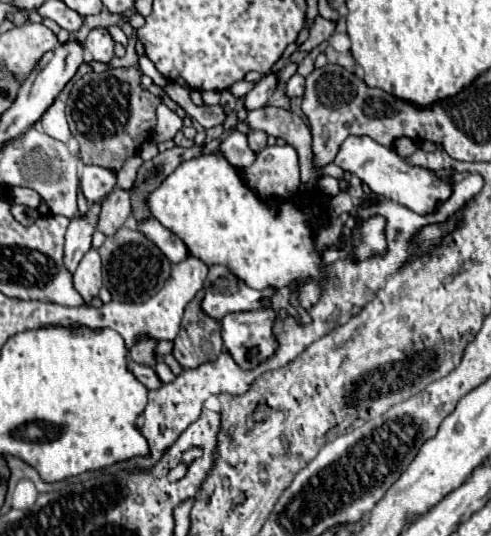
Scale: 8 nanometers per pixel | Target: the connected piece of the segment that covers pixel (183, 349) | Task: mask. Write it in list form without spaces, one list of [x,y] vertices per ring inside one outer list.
[[[215,265],[209,269],[209,277],[203,285],[203,289],[197,293],[197,297],[193,297],[193,301],[189,301],[189,305],[185,307],[185,315],[183,315],[183,321],[181,321],[181,331],[179,335],[175,337],[175,349],[173,349],[173,355],[175,359],[183,365],[183,369],[195,369],[197,365],[203,365],[205,361],[215,361],[221,351],[223,351],[223,341],[221,341],[221,325],[217,319],[213,317],[205,317],[205,313],[201,313],[201,297],[205,295],[205,289],[219,277],[225,277],[229,271],[221,265]]]

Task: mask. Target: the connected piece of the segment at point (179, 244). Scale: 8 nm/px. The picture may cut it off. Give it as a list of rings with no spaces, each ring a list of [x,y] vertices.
[[[147,219],[139,223],[139,231],[147,235],[171,263],[181,263],[187,257],[185,243],[179,237],[175,237],[169,229],[165,229],[157,219]]]

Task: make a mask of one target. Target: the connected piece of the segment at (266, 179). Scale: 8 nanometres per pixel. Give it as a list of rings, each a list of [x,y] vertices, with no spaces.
[[[267,145],[259,155],[257,161],[243,171],[245,183],[257,191],[263,199],[279,197],[287,199],[293,197],[301,185],[299,181],[299,163],[297,163],[297,151],[291,145]]]

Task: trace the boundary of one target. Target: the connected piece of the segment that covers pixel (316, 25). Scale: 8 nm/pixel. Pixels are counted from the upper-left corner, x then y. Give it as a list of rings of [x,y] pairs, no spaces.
[[[317,15],[315,21],[313,21],[313,27],[309,29],[309,37],[307,37],[307,41],[301,43],[297,49],[303,51],[303,53],[309,53],[313,47],[317,47],[319,43],[327,41],[329,35],[333,33],[333,29],[335,29],[335,23],[331,23],[331,21],[323,19],[321,15]]]

